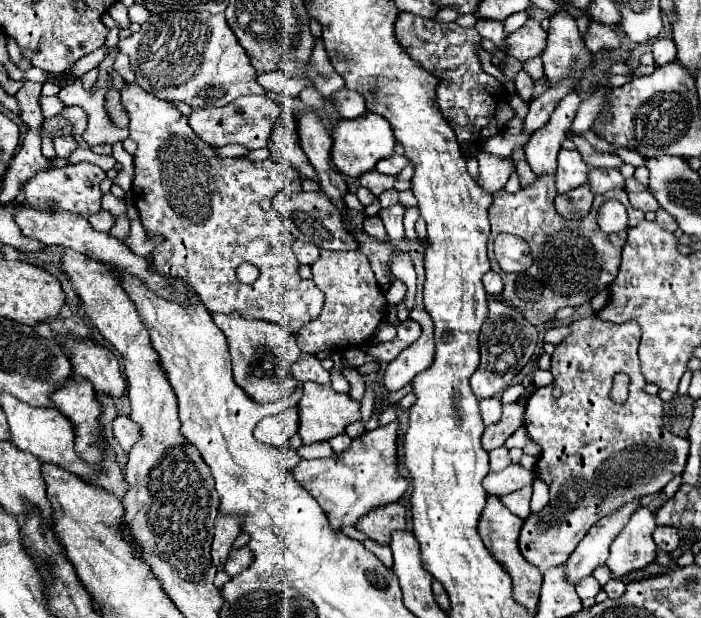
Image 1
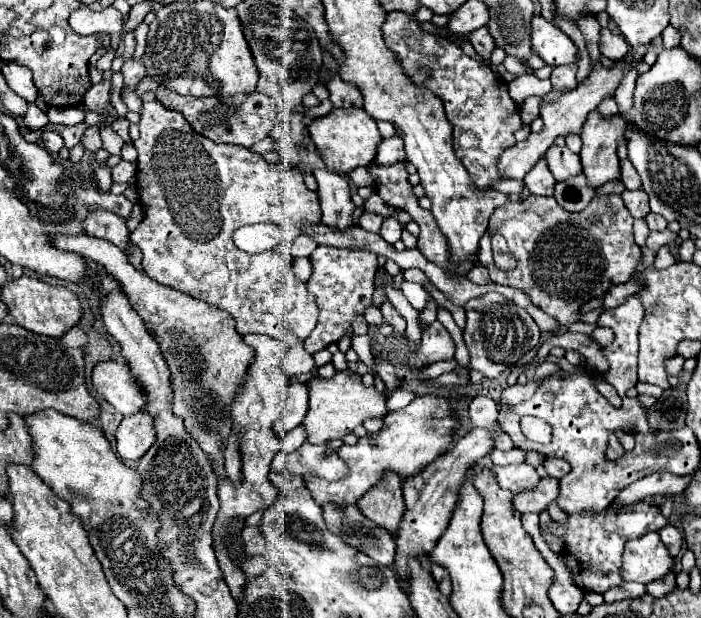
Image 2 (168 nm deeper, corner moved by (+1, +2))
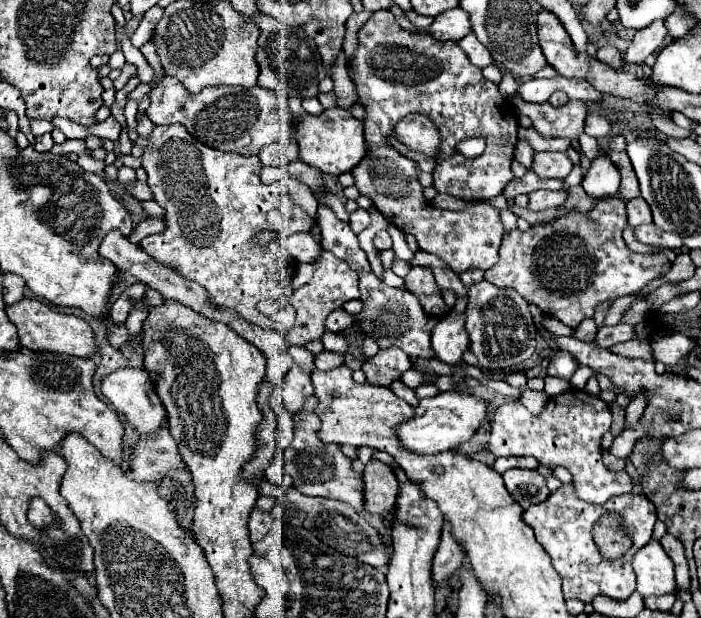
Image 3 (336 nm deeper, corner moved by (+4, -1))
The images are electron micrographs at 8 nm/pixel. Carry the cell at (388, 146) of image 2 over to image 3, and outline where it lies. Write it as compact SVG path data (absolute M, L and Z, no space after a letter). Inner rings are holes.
M377 11L357 33L359 45L351 59L351 71L349 77L353 79L359 101L365 107L365 139L367 143L387 145L385 137L393 133L393 125L401 117L409 113L420 113L431 117L435 127L441 133L441 151L439 151L439 165L435 167L435 189L439 193L449 193L459 199L493 199L503 193L507 183L513 179L511 173L511 161L513 161L513 149L517 143L517 119L511 111L509 101L499 93L499 87L491 81L487 81L479 67L475 67L467 55L463 55L461 47L453 41L437 41L425 31L405 31L395 23L395 17L391 11ZM471 137L483 137L487 141L487 149L481 157L467 159L457 153L455 145L463 139Z

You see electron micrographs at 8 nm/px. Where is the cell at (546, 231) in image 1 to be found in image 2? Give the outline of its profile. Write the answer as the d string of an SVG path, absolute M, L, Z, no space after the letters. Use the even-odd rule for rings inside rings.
M608 194L608 196L596 196L596 200L580 214L572 214L562 210L562 206L554 198L544 198L544 196L528 196L526 200L518 202L506 202L504 206L498 206L494 214L490 216L490 224L486 234L480 240L480 252L478 260L482 266L488 268L492 282L502 284L502 286L512 286L522 290L524 294L530 296L530 300L542 308L548 316L556 318L560 324L572 324L578 320L578 308L586 304L592 298L602 298L606 290L612 284L628 282L634 276L636 264L642 258L640 246L634 242L634 232L632 232L632 216L626 212L626 206L618 194ZM606 204L616 208L616 218L606 218ZM588 216L598 216L598 222L590 222ZM494 234L502 234L510 246L510 250L518 256L518 266L510 272L496 270L492 262L492 252L490 252L490 238Z

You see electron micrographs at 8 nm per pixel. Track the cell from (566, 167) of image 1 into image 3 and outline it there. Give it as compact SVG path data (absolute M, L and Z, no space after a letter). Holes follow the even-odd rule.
M535 153L533 155L533 171L541 179L565 179L571 171L573 163L567 153Z

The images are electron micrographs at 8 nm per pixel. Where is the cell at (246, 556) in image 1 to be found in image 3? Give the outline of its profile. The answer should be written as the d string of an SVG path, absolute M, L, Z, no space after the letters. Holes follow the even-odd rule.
M255 507L255 509L251 511L251 517L249 517L249 535L251 535L251 543L257 543L257 541L261 541L261 539L267 535L267 531L269 531L273 519L275 519L273 513L261 511L259 507Z

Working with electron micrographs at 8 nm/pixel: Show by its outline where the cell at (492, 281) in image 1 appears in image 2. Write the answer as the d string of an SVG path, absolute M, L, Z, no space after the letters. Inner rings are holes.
M476 264L470 272L468 272L468 278L474 282L474 284L490 284L490 276L488 276L488 270L482 266L482 264Z

